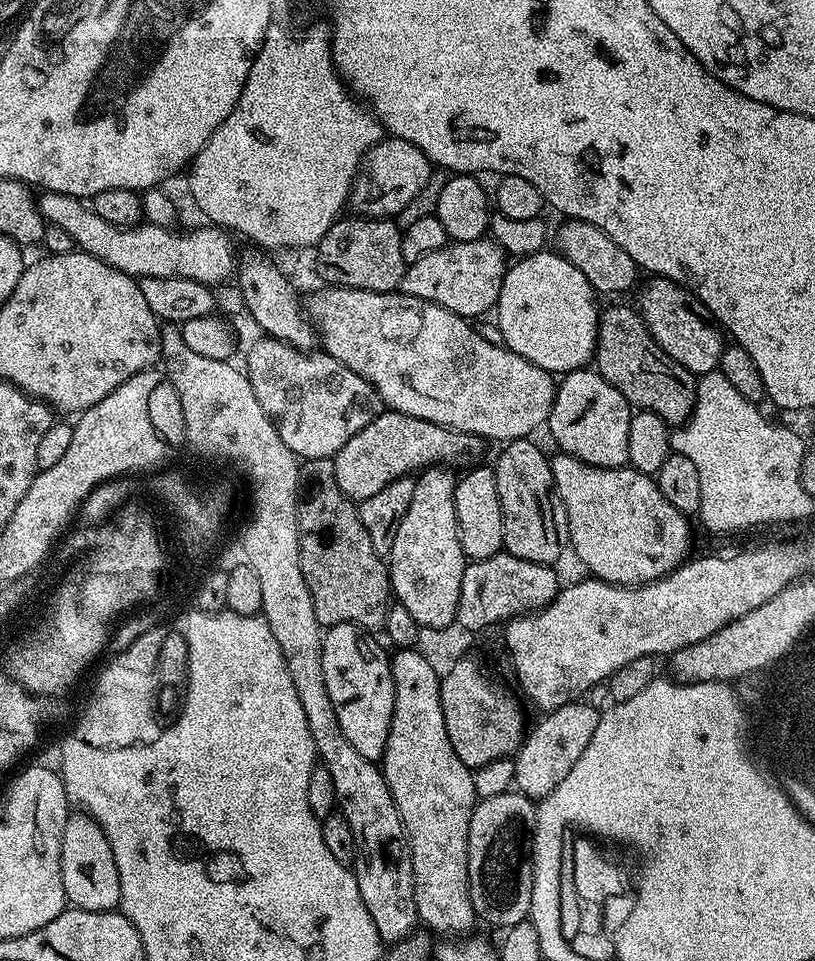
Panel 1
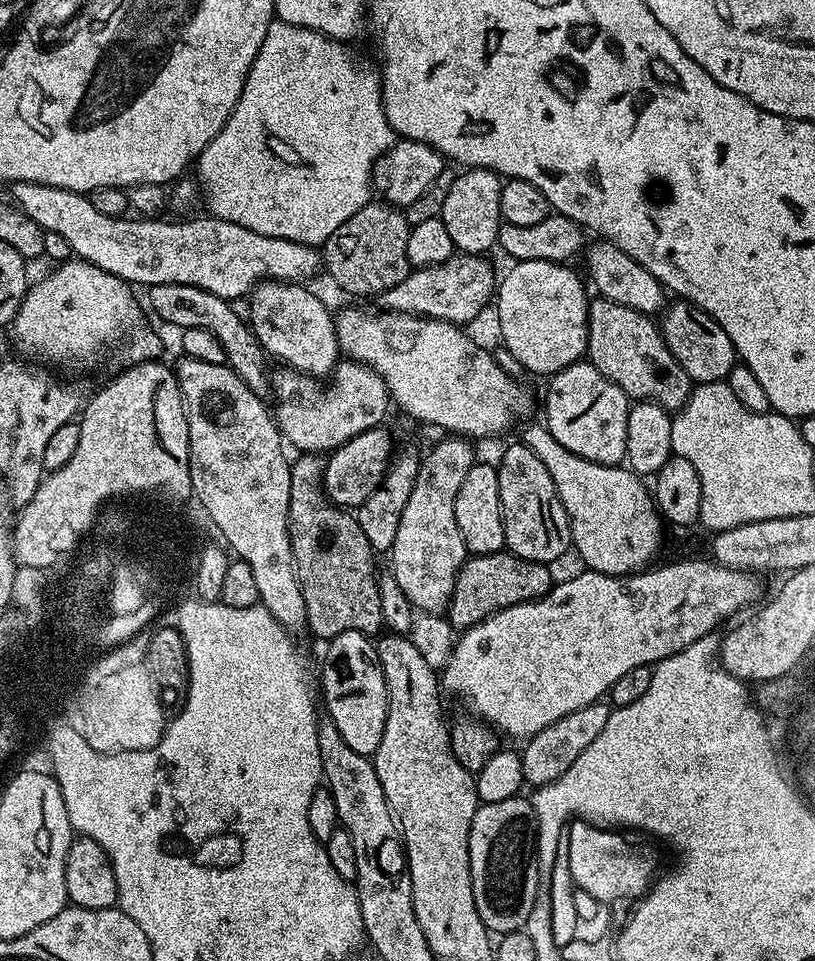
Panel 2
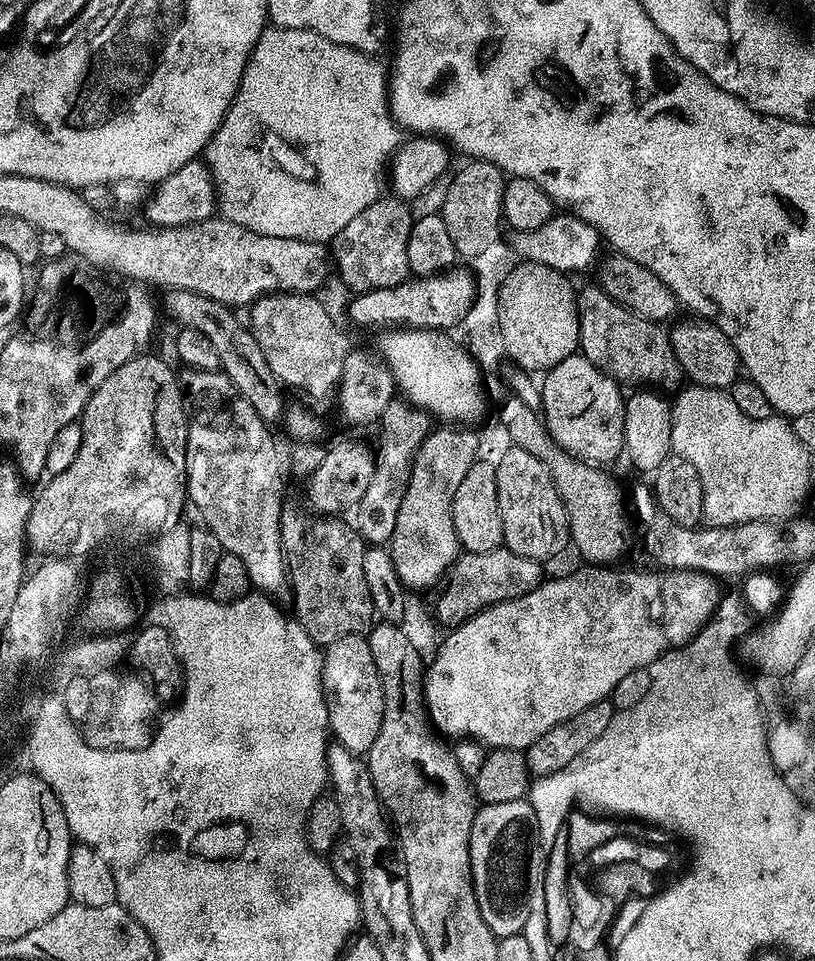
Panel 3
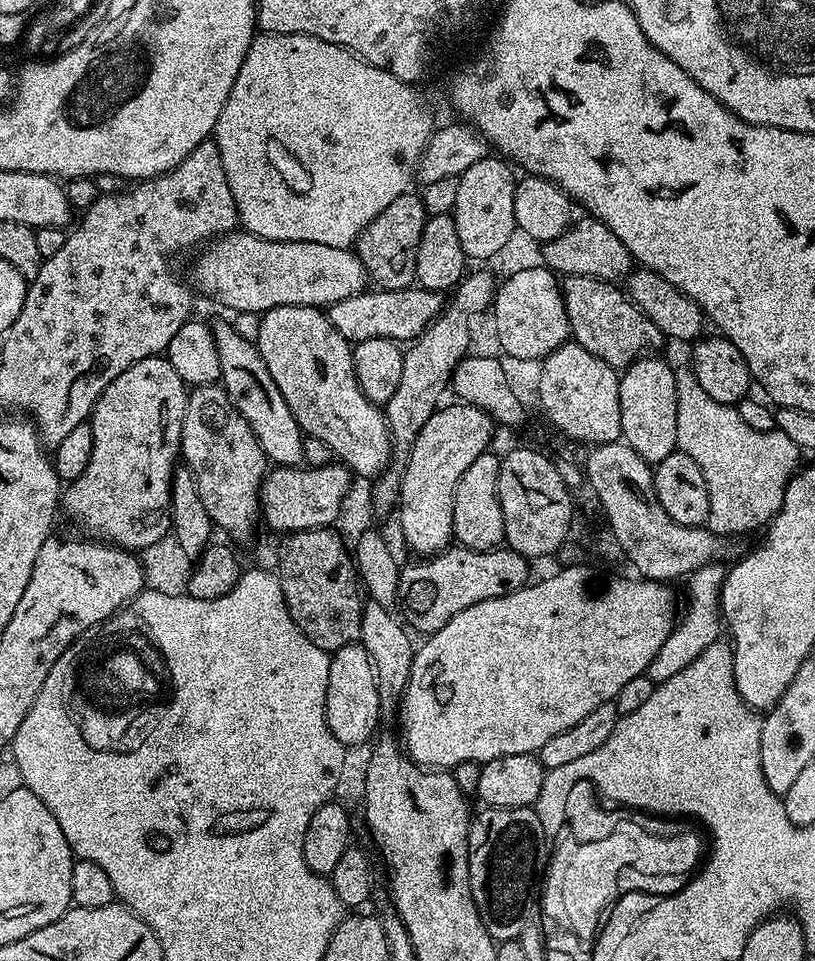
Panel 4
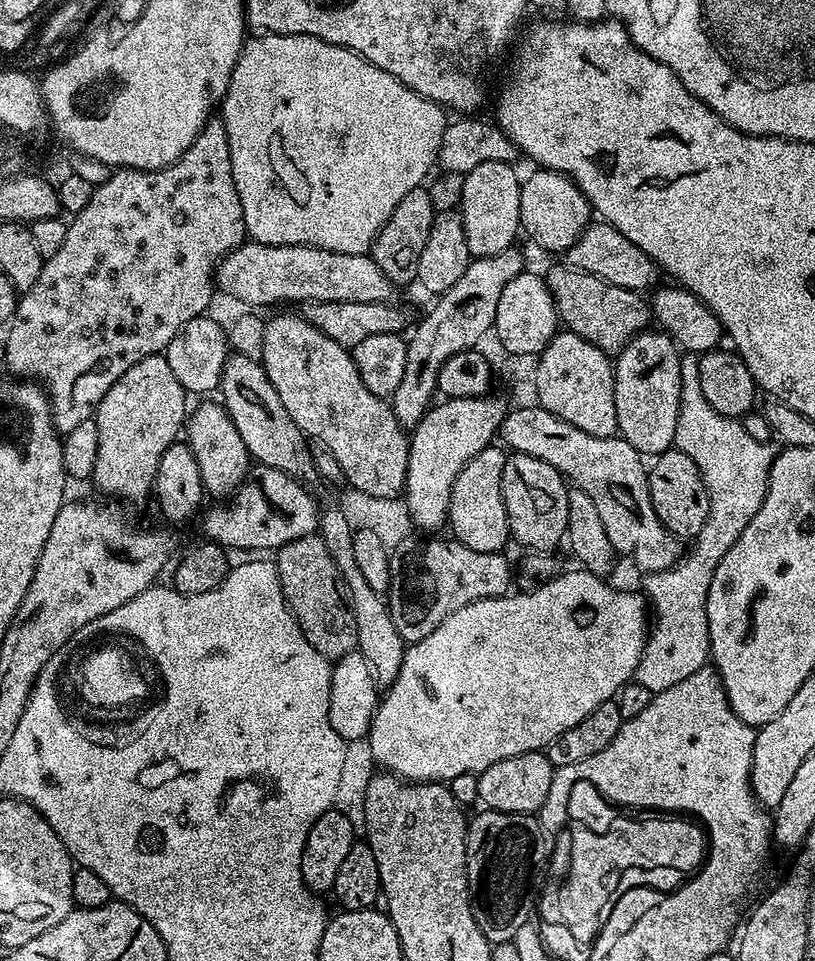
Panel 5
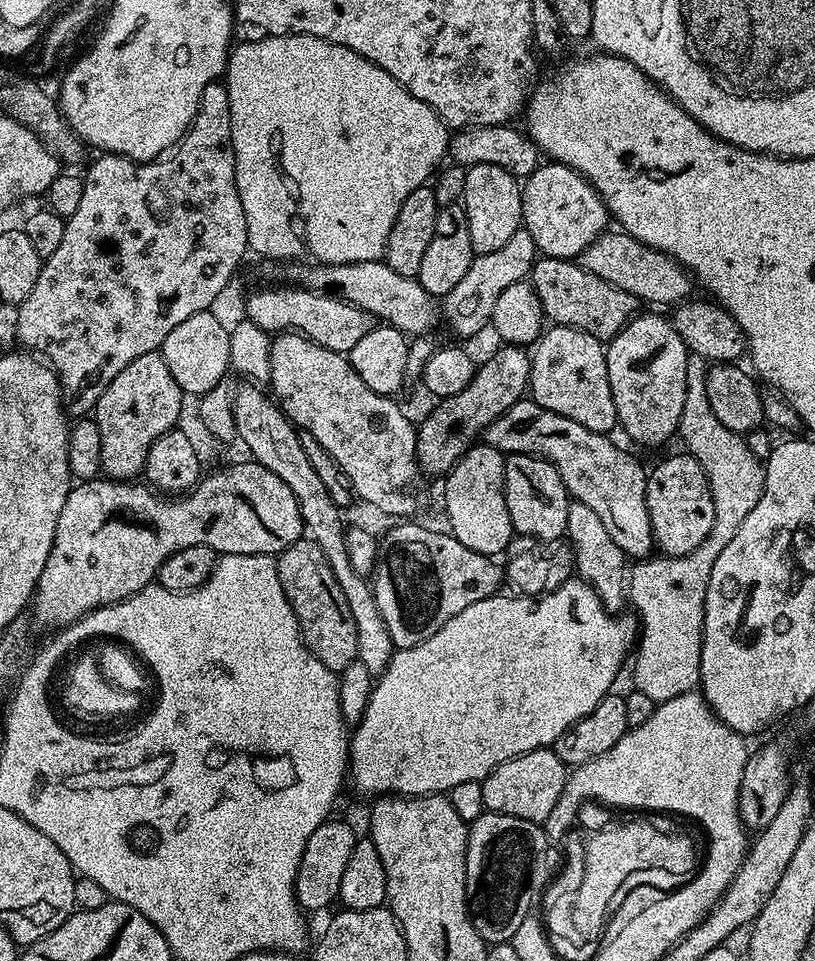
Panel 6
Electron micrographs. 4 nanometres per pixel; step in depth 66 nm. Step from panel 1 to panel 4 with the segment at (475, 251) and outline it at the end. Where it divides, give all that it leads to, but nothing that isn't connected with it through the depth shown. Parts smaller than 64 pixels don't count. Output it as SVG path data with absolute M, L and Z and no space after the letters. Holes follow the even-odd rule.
M419 286L389 292L365 290L356 296L342 298L342 302L327 305L326 313L334 329L353 345L372 338L411 342L428 329L428 325L439 316L445 303L445 297L441 293Z

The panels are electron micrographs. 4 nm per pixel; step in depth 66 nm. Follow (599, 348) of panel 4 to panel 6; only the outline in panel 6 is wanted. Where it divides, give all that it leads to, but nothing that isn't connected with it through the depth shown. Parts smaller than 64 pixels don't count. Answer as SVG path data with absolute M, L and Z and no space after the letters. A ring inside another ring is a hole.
M540 256L532 265L530 283L534 294L538 294L545 317L553 325L577 328L602 342L613 340L638 312L634 294L610 286L598 274L590 274L590 270L580 267L575 259Z

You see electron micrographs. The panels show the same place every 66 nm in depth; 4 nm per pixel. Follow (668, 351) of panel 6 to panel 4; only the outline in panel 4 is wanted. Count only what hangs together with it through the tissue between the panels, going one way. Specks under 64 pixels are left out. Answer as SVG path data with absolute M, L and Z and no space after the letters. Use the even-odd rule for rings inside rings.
M644 354L633 360L632 365L623 369L620 376L620 413L622 414L622 430L620 431L623 443L629 444L650 466L655 466L662 462L662 458L670 458L670 454L677 451L678 442L678 402L676 401L676 374L673 365L668 365L666 361L659 360L656 354Z

